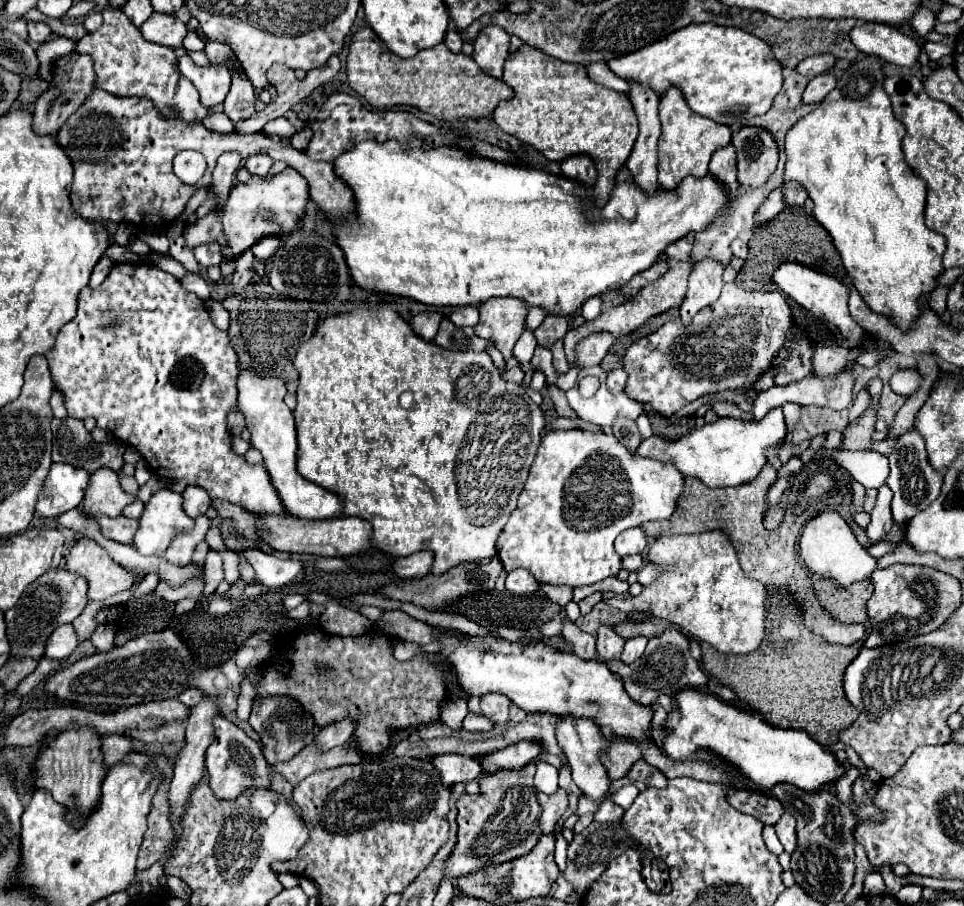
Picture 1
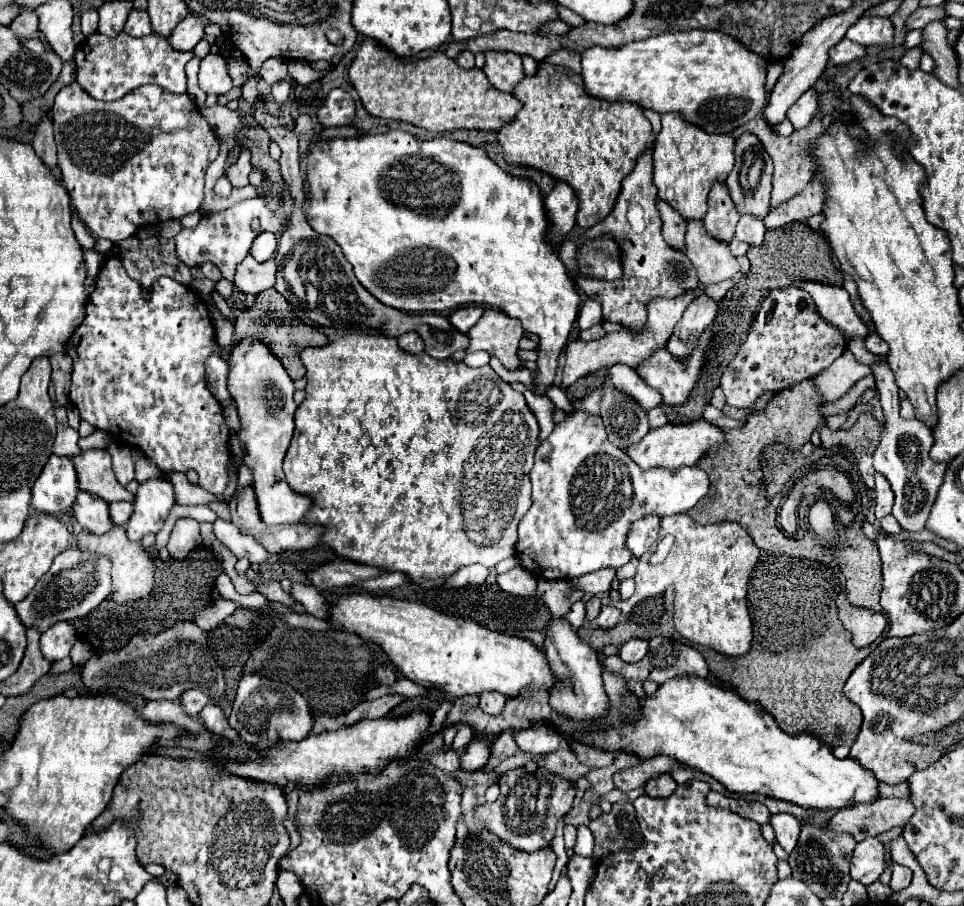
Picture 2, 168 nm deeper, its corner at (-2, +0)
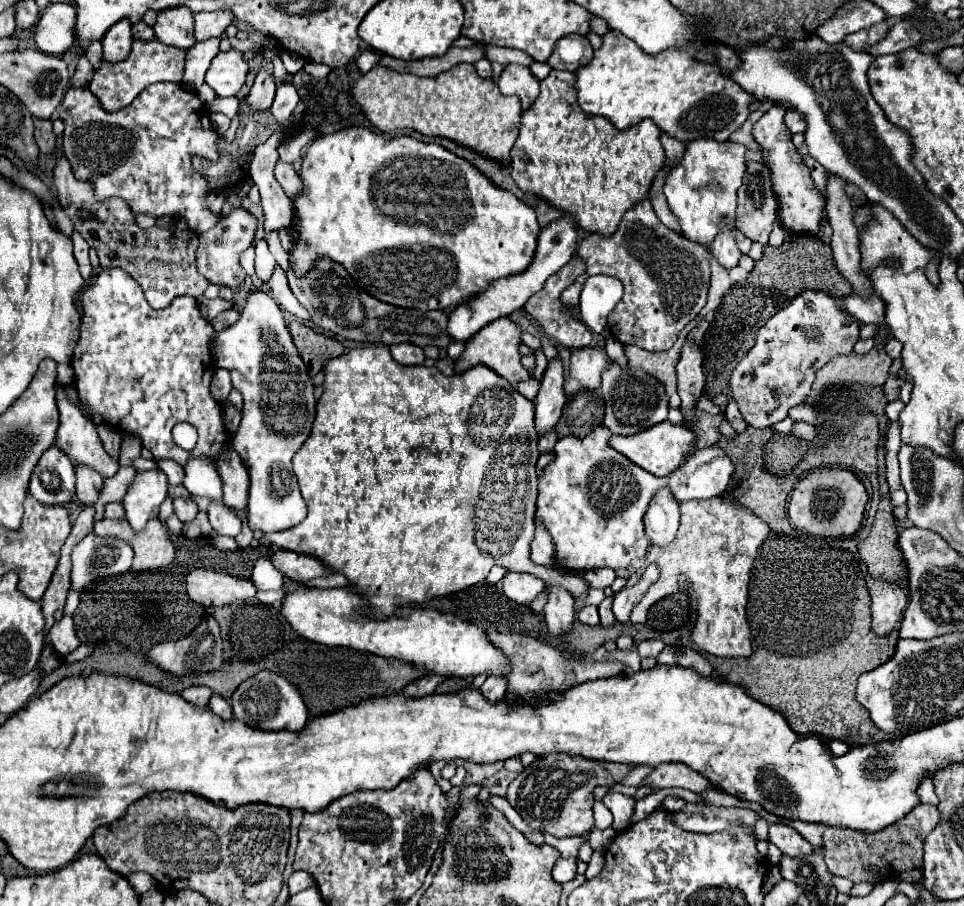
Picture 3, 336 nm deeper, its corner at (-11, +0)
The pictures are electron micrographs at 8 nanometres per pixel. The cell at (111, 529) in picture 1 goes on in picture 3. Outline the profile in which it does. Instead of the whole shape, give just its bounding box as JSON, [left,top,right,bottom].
[75,464,103,504]

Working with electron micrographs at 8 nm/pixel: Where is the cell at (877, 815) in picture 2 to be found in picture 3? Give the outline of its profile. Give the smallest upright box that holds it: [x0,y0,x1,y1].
[823,804,941,884]

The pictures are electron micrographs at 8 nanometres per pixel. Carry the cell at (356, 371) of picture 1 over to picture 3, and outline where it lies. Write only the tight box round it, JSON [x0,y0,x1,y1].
[267,346,589,618]

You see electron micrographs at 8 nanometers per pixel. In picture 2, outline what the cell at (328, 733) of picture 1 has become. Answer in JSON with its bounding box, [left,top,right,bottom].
[344,694,402,726]

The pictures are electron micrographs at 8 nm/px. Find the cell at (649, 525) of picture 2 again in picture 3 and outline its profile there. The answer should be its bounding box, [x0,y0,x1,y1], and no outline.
[645,488,679,546]

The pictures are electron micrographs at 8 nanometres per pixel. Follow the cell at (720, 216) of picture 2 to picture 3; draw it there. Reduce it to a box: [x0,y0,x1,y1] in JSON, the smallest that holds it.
[709,228,741,268]

